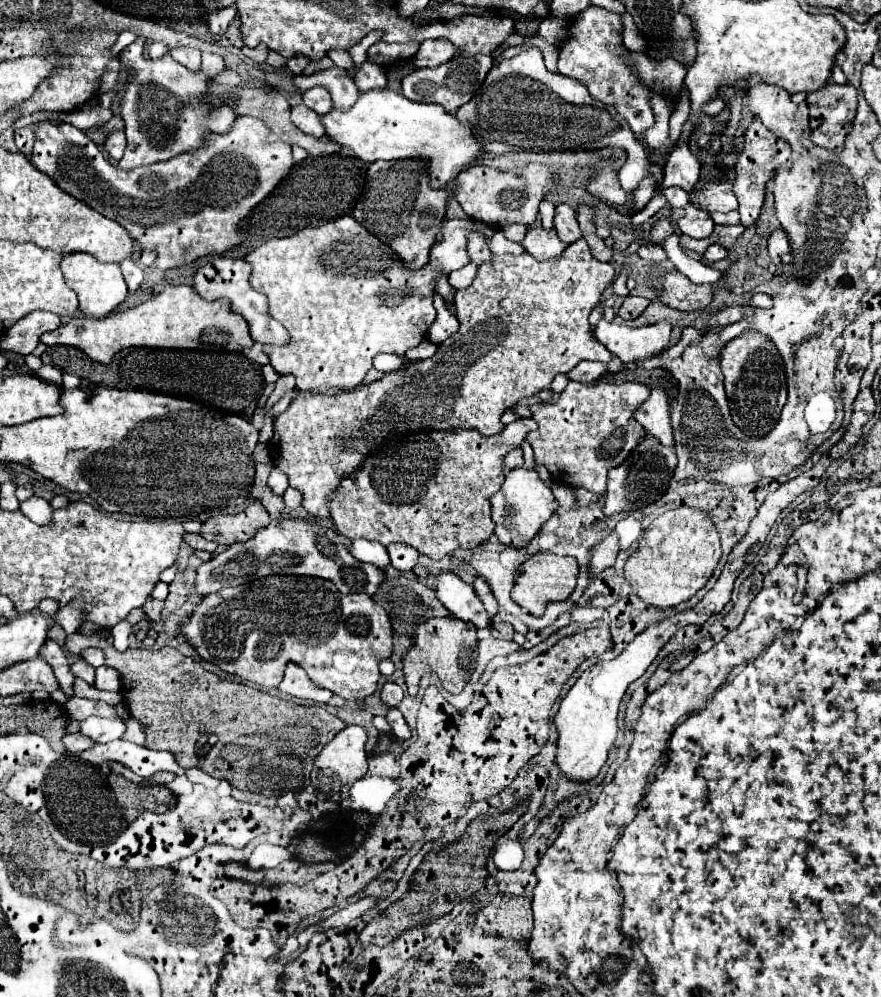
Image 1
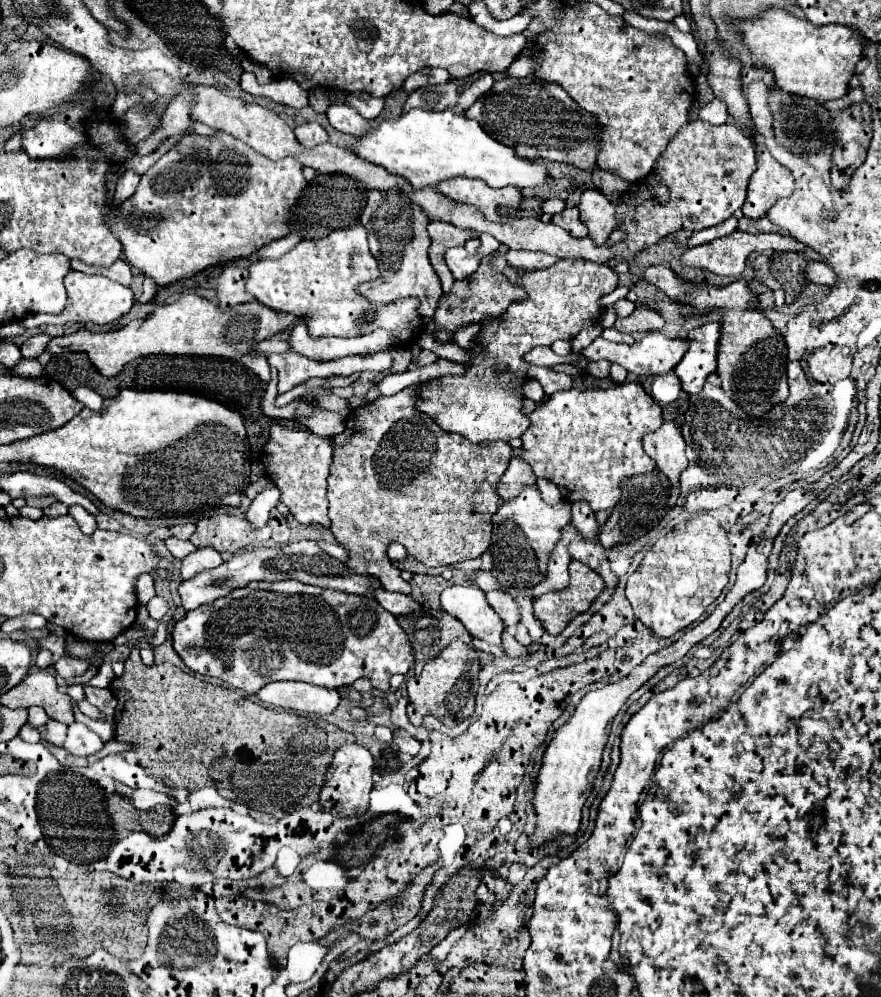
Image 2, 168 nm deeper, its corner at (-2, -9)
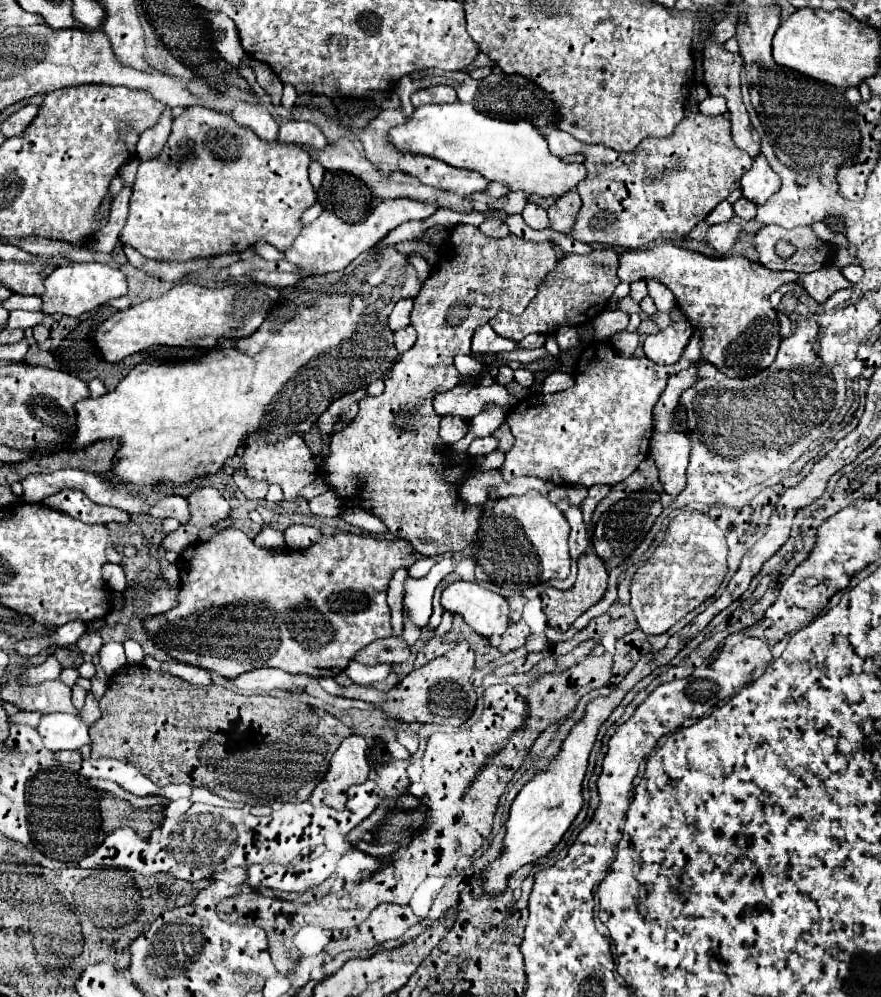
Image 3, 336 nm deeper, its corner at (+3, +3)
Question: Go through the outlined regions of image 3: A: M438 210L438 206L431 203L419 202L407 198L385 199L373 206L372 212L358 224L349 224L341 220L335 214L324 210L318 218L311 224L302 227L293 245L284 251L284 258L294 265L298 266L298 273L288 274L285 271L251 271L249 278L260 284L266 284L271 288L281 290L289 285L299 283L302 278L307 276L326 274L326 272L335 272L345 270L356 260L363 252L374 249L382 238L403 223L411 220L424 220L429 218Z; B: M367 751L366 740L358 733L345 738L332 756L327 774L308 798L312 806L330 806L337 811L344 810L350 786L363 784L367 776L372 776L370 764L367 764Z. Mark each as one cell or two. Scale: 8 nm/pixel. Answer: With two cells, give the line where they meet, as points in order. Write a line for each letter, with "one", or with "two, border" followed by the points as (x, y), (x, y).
A: one
B: one

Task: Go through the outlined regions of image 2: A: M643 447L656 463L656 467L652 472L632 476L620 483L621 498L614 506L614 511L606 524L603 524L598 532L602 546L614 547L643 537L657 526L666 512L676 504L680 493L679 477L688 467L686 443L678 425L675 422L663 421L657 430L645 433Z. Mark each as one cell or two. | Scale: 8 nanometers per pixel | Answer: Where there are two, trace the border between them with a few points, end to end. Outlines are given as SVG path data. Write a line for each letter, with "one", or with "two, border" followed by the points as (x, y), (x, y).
A: two, border (655, 469), (657, 468), (671, 483), (678, 485)

